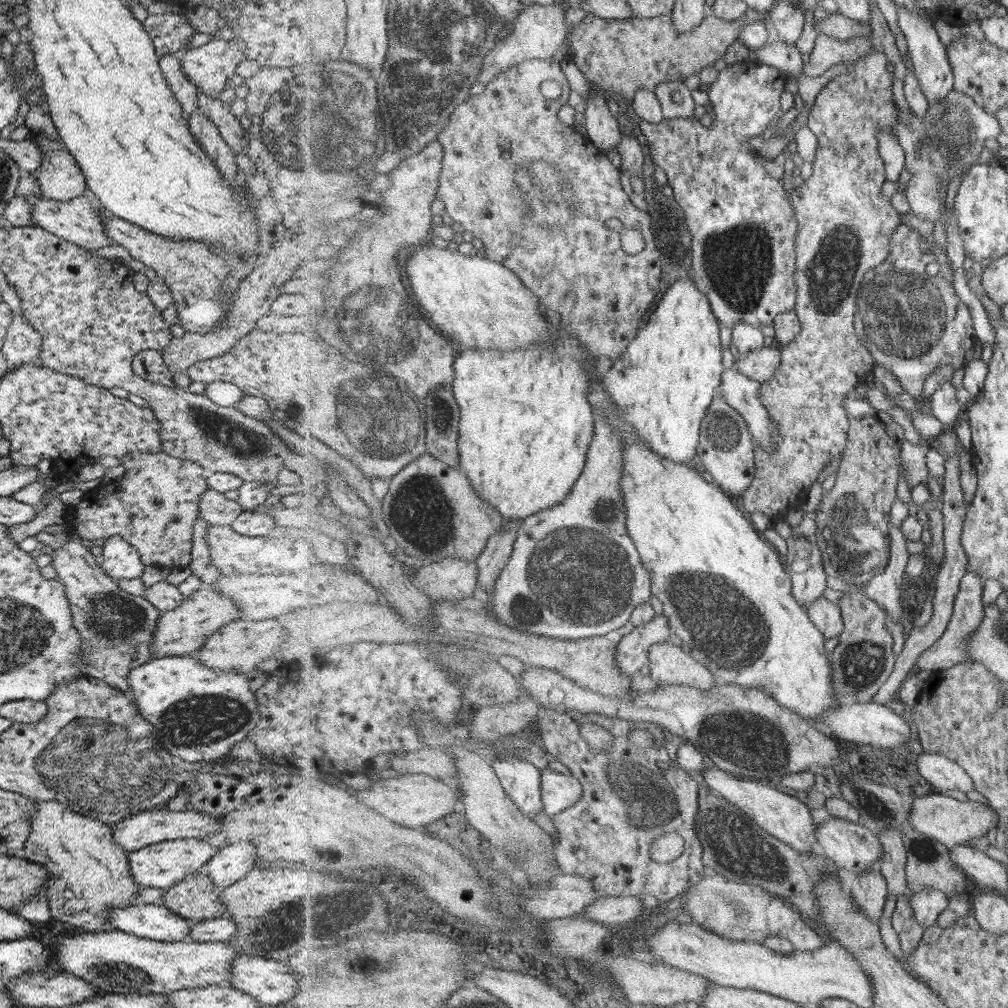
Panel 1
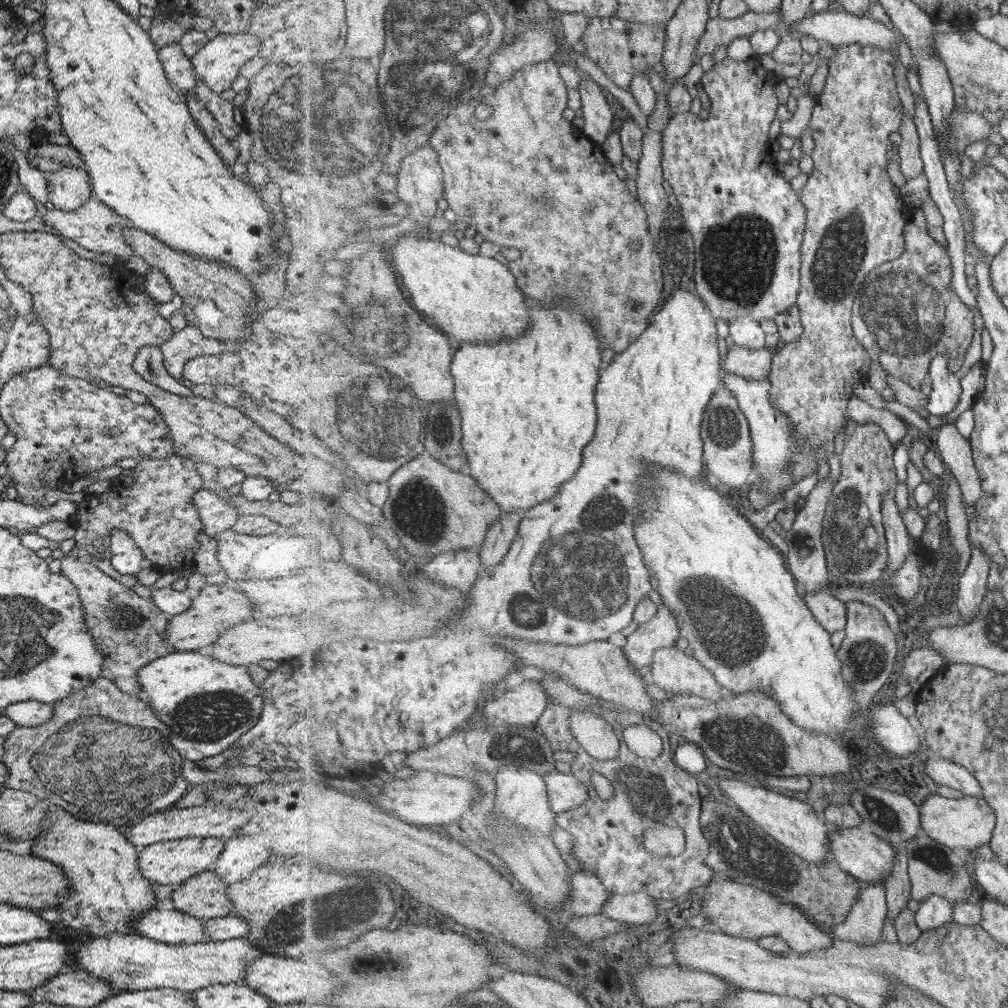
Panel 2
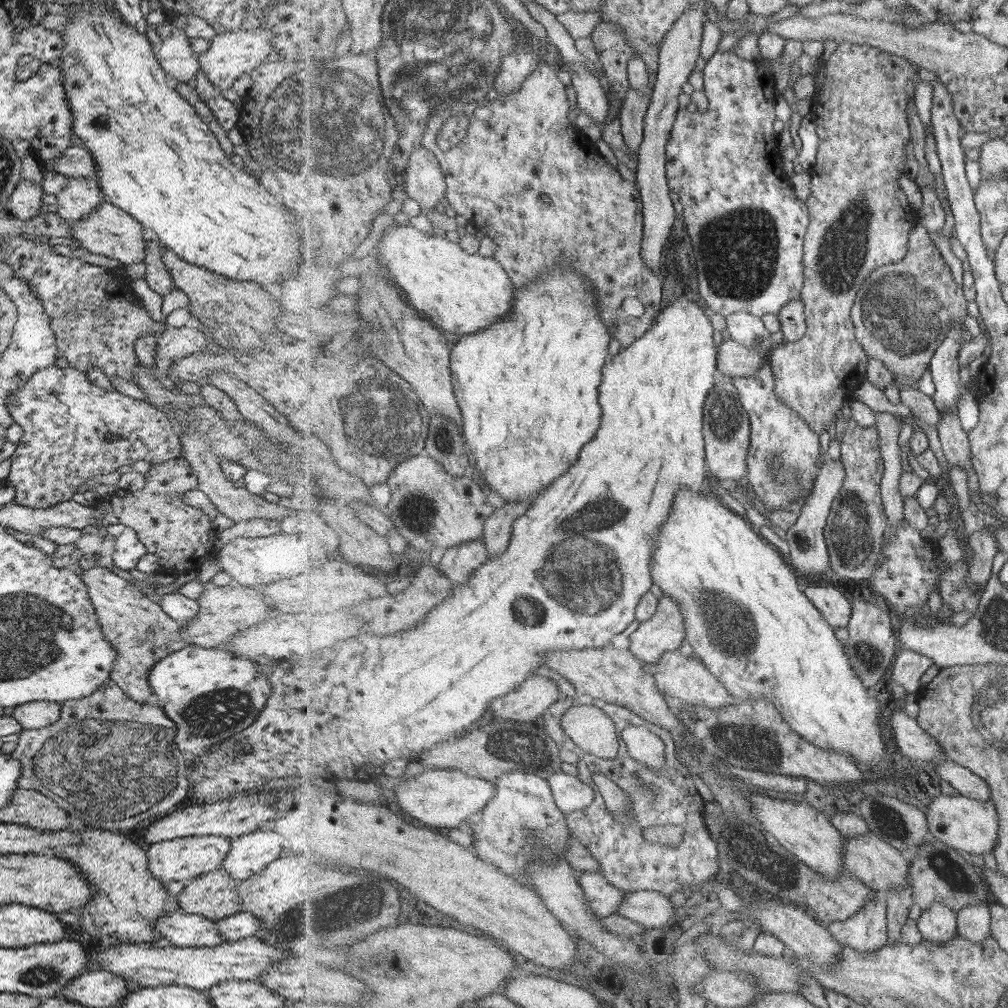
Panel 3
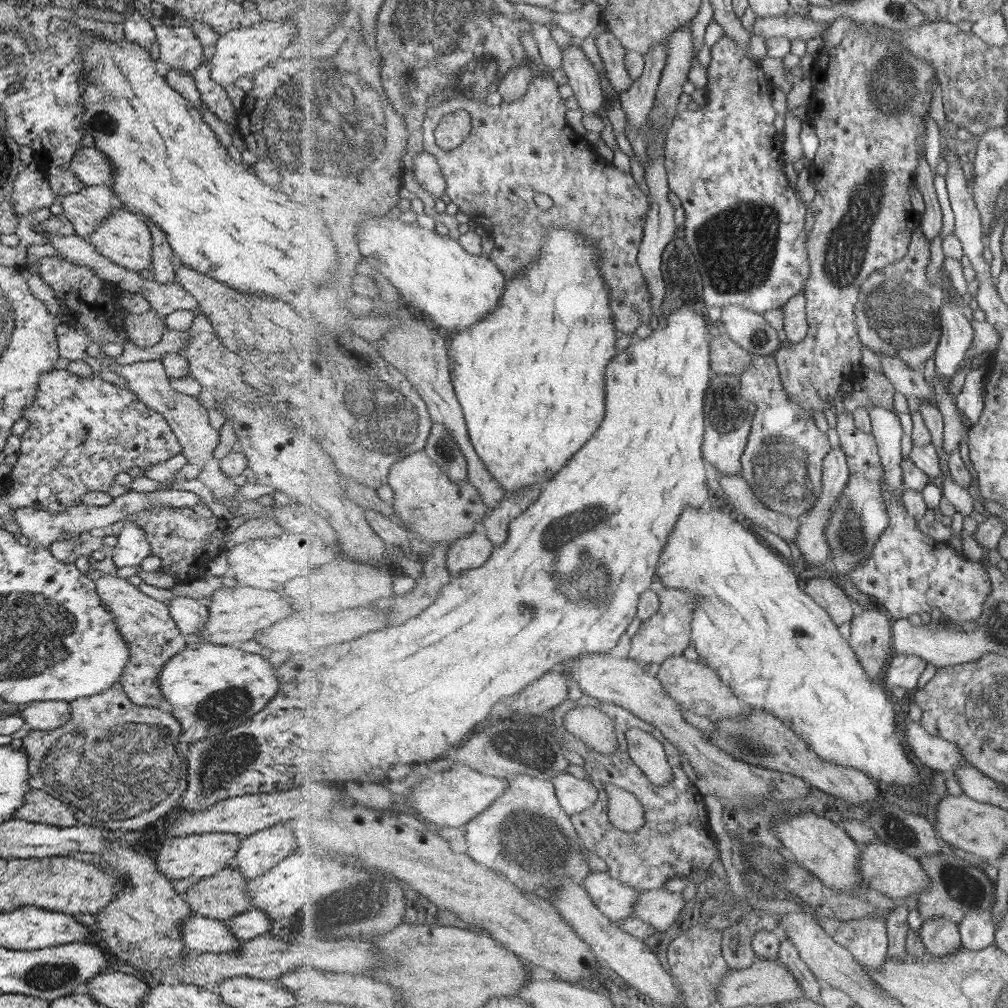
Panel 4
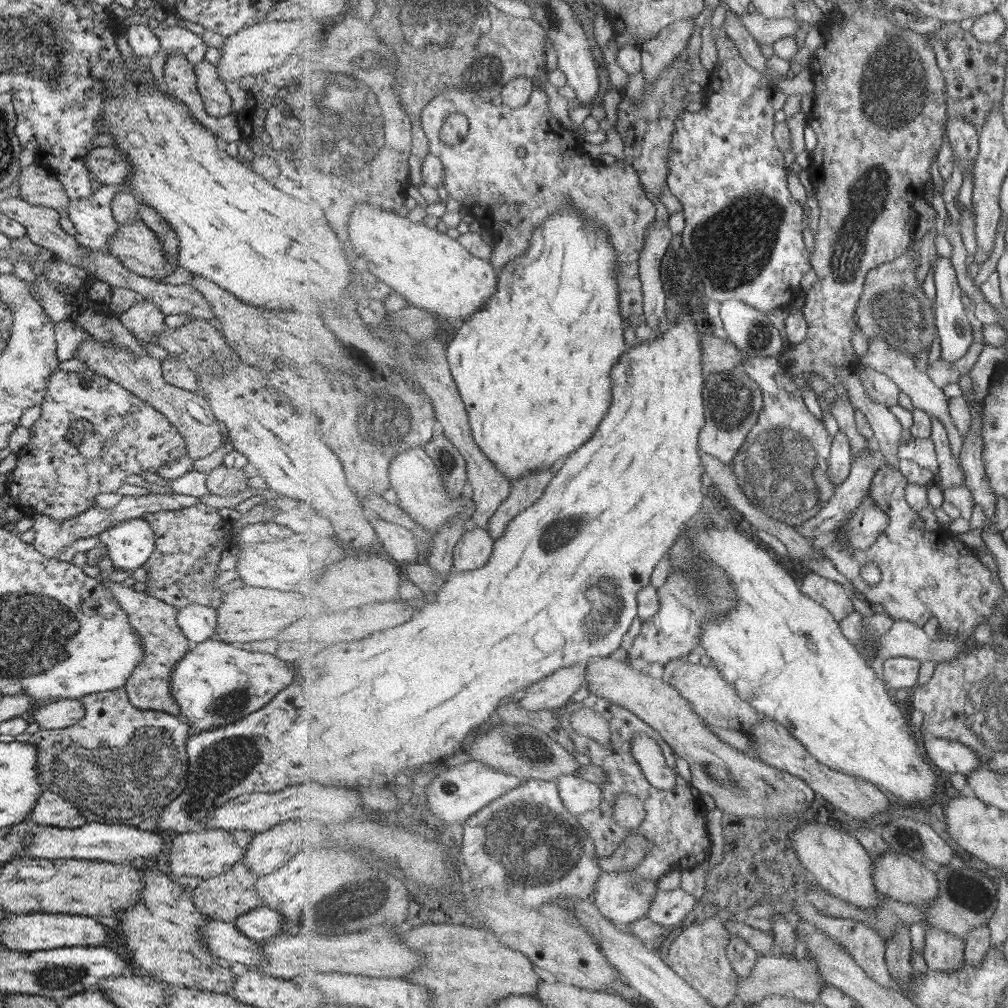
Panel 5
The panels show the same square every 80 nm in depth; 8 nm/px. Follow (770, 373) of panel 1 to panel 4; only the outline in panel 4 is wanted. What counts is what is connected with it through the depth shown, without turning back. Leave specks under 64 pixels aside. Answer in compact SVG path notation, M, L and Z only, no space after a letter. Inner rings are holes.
M713 337L711 339L711 356L713 370L739 376L751 364L751 352L743 349L730 338Z

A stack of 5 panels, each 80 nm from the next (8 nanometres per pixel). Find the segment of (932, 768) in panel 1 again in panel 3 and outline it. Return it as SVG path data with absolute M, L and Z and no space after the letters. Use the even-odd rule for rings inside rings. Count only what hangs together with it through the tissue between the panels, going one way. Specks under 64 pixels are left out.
M947 759L937 764L935 772L939 778L947 781L963 796L983 801L992 800L990 784L975 774L975 771L969 770L956 761Z

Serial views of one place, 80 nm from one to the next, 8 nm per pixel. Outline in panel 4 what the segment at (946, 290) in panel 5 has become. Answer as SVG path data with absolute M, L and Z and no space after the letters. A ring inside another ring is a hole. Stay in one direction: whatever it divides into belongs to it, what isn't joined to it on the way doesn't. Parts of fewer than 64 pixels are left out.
M947 299L942 306L942 325L943 340L934 357L935 368L942 378L941 386L947 391L951 376L957 372L975 338L975 330L955 299Z

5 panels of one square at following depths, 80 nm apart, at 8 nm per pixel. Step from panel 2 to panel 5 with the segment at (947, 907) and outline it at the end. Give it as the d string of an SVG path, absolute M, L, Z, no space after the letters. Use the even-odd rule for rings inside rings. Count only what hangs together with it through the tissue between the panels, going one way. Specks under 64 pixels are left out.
M927 927L923 956L929 969L957 971L963 967L966 941L939 927Z

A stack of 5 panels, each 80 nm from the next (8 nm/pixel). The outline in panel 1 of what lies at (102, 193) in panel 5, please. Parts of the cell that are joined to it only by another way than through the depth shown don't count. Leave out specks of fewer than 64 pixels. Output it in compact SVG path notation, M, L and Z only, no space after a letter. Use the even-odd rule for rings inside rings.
M43 130L29 132L29 140L33 141L42 150L42 161L39 168L34 172L40 188L39 196L55 201L69 201L73 198L81 197L85 190L86 182L84 176L73 160L73 157L63 148L58 141L51 141L45 137Z

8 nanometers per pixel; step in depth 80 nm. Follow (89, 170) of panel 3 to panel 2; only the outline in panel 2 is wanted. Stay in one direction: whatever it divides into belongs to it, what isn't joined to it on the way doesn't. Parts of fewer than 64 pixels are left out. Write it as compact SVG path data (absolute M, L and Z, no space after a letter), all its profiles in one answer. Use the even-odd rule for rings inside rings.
M32 142L24 153L30 163L40 171L59 170L62 166L85 169L80 154L69 145L53 145L47 142L33 144Z

